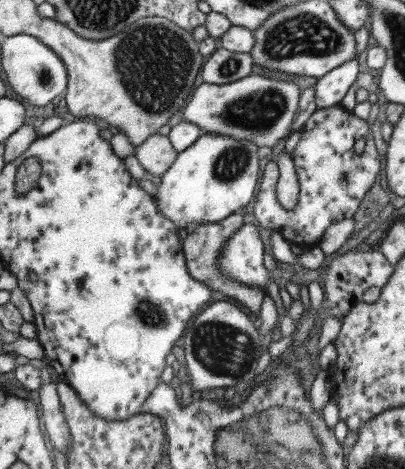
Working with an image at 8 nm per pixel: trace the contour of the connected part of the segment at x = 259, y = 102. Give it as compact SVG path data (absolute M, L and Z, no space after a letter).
M255 73L221 86L202 83L192 93L183 108L185 122L197 124L205 133L249 140L258 147L275 147L281 139L287 138L300 112L302 94L301 88L292 81L274 80Z

